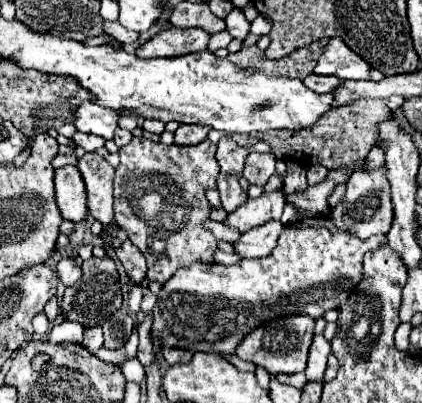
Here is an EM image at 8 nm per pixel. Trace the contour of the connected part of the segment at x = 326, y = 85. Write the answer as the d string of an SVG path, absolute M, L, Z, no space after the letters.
M308 75L302 83L316 93L330 93L336 85L340 85L340 79L332 79L332 77L324 77L324 75Z

